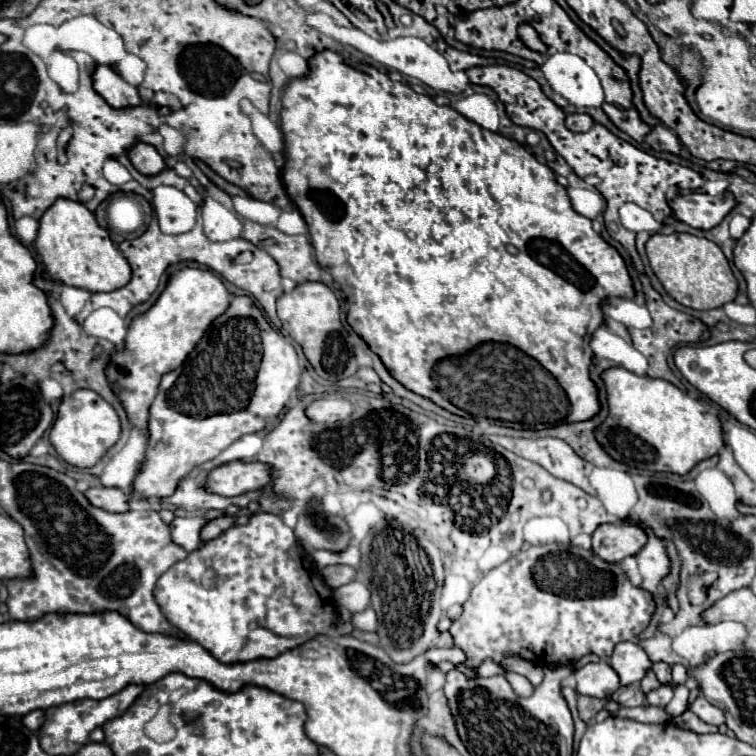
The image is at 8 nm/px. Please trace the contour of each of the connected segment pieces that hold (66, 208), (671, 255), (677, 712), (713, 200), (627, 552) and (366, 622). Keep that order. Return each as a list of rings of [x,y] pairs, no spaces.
[[[59,198],[39,220],[35,248],[45,262],[47,274],[59,278],[67,286],[89,292],[113,292],[127,286],[131,280],[131,266],[127,258],[111,242],[109,232],[97,224],[95,214],[81,202]]]
[[[653,234],[647,242],[647,258],[667,294],[687,308],[713,310],[733,302],[737,296],[737,280],[725,254],[707,238],[693,234]]]
[[[675,686],[675,696],[673,696],[673,700],[665,706],[665,710],[667,710],[667,714],[669,716],[673,716],[673,718],[677,718],[677,716],[681,716],[685,710],[689,710],[689,688],[687,686]]]
[[[725,190],[717,196],[691,192],[677,196],[671,202],[671,210],[677,220],[699,230],[711,230],[723,222],[723,218],[735,208],[735,204],[737,200],[731,190]]]
[[[621,520],[615,524],[601,524],[593,534],[593,552],[607,562],[621,562],[637,554],[647,542],[647,532],[631,522]]]
[[[365,608],[363,612],[351,614],[351,624],[359,632],[375,632],[377,630],[377,616],[371,608]]]

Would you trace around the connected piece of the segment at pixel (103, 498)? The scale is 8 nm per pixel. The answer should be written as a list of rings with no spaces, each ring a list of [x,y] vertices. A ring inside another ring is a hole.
[[[93,486],[93,488],[85,490],[85,496],[93,506],[103,508],[107,512],[125,512],[125,510],[129,510],[129,498],[119,488]]]

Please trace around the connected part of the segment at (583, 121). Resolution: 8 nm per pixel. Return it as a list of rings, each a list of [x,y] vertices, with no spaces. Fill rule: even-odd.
[[[569,114],[565,122],[571,132],[587,132],[595,124],[589,114]]]

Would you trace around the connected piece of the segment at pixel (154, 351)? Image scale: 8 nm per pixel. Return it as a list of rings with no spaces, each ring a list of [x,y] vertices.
[[[183,268],[171,276],[159,300],[131,322],[125,350],[113,356],[113,362],[107,366],[107,378],[113,392],[121,398],[131,424],[139,426],[145,436],[149,406],[159,390],[161,376],[183,364],[211,322],[227,310],[227,304],[231,304],[231,294],[221,278],[211,270]]]

